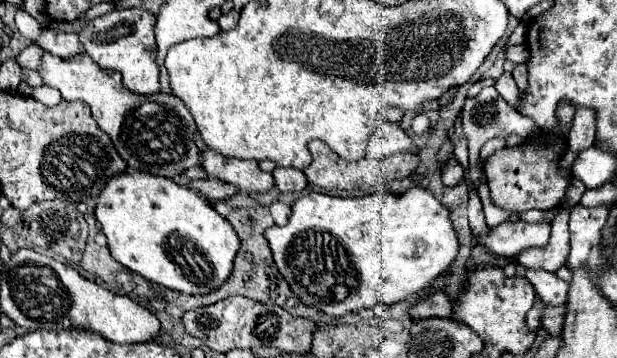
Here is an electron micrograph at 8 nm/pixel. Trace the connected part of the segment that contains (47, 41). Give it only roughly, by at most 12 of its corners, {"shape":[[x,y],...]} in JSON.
{"shape":[[43,30],[37,44],[67,58],[83,52],[77,34]]}

